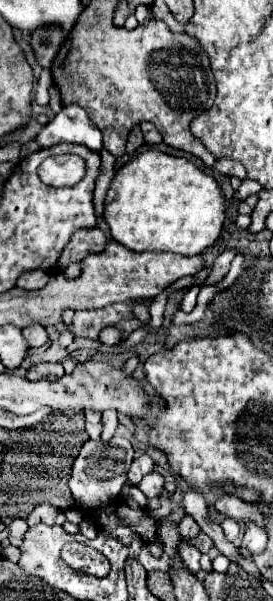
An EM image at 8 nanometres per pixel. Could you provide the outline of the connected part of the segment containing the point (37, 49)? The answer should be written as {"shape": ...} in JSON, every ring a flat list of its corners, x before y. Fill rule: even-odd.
{"shape":[[43,26,43,28,37,28,35,32,29,34,31,50,35,54,35,60,41,64,41,68,51,66,65,36,67,34,63,34,63,30,59,26]]}

